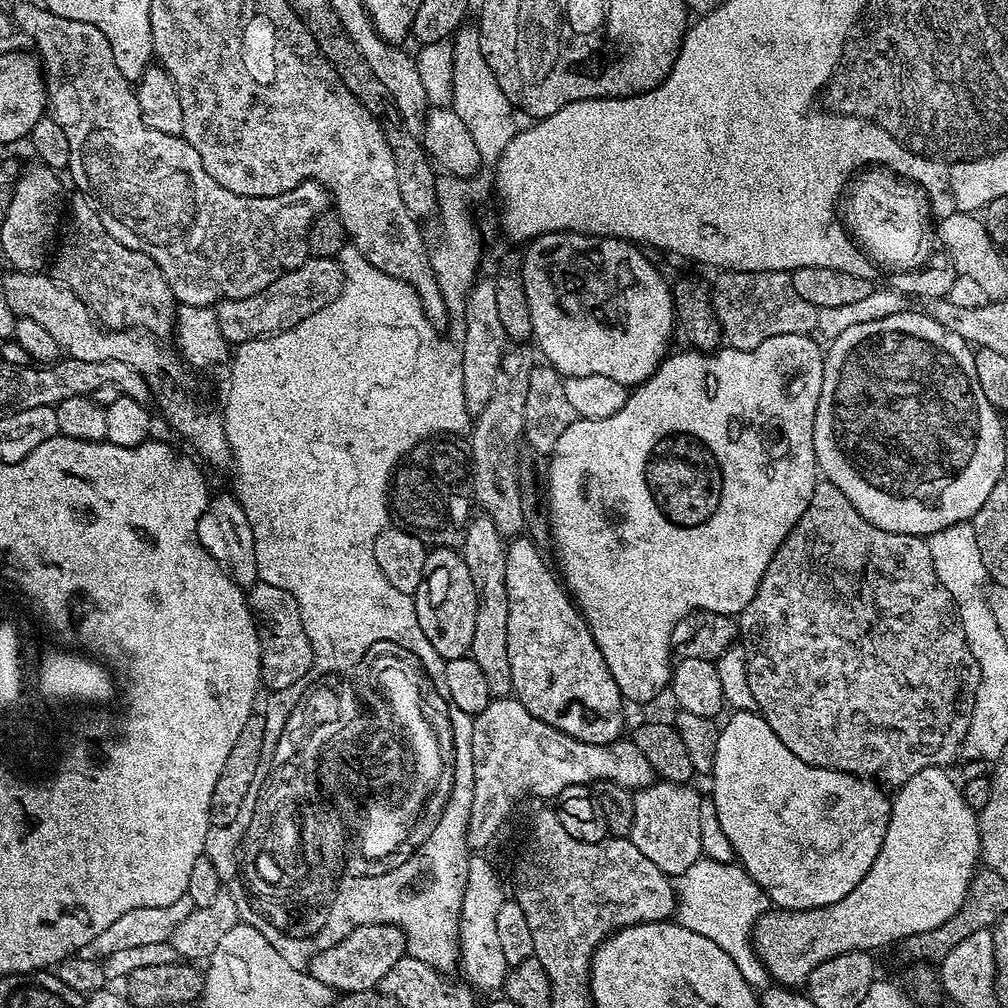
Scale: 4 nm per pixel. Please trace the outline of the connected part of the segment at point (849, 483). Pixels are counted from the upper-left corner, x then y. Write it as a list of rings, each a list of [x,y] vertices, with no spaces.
[[[909,310],[894,314],[890,318],[882,318],[882,322],[862,322],[862,326],[850,326],[850,330],[844,331],[843,334],[838,334],[838,338],[831,341],[829,348],[832,349],[827,349],[824,358],[822,394],[818,398],[818,410],[814,418],[814,454],[816,455],[816,467],[822,473],[823,479],[830,481],[834,486],[838,486],[838,490],[842,490],[842,494],[846,494],[846,498],[850,498],[850,502],[854,502],[854,510],[858,510],[858,514],[862,514],[862,518],[866,518],[866,522],[870,522],[874,526],[894,534],[910,534],[911,536],[927,538],[933,536],[938,530],[946,530],[955,524],[971,521],[972,516],[978,514],[978,510],[982,510],[982,502],[986,502],[986,497],[990,495],[990,490],[994,490],[994,486],[1001,483],[1003,476],[1000,475],[1004,472],[1004,428],[1000,425],[1002,416],[982,394],[982,389],[978,384],[978,375],[975,373],[975,351],[973,345],[969,344],[958,334],[954,334],[954,330],[946,330],[946,326],[942,326],[936,321],[935,315],[928,314],[928,316],[923,316],[920,312]]]

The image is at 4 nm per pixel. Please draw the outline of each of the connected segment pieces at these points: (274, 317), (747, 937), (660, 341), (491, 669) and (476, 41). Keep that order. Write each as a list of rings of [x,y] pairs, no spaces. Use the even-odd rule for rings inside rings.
[[[318,256],[308,259],[298,270],[290,270],[290,274],[282,274],[266,290],[258,290],[258,294],[250,294],[237,300],[222,300],[215,305],[218,326],[229,345],[245,344],[251,340],[266,340],[288,332],[298,326],[303,319],[322,310],[330,302],[338,298],[344,290],[344,275],[335,259]]]
[[[701,856],[689,870],[673,879],[673,888],[677,895],[676,922],[721,947],[752,988],[762,992],[771,987],[771,976],[757,958],[751,937],[757,921],[769,911],[770,901],[744,868],[736,862],[720,863],[716,859]]]
[[[547,232],[547,234],[546,234],[546,235],[545,235],[545,236],[537,236],[537,237],[535,237],[535,239],[533,239],[533,240],[532,240],[532,241],[531,241],[531,243],[529,243],[529,244],[528,244],[528,245],[527,245],[527,248],[528,248],[528,253],[527,253],[527,252],[526,252],[526,251],[525,251],[525,252],[524,252],[524,253],[523,253],[523,256],[522,256],[522,263],[523,263],[523,265],[524,265],[524,285],[525,285],[525,286],[526,286],[526,302],[530,302],[530,322],[531,322],[531,323],[532,323],[532,340],[533,340],[533,341],[534,341],[534,344],[535,344],[535,347],[536,347],[536,348],[537,348],[537,349],[538,349],[538,352],[539,352],[539,348],[538,348],[538,347],[540,347],[540,352],[541,352],[541,354],[542,354],[542,355],[544,355],[544,356],[545,356],[545,358],[546,358],[546,359],[548,359],[548,360],[545,360],[545,361],[547,361],[547,363],[548,363],[548,364],[549,364],[549,365],[550,365],[550,367],[551,367],[551,368],[553,368],[553,370],[555,370],[555,371],[556,371],[556,372],[559,372],[559,373],[560,373],[560,375],[561,375],[561,376],[563,376],[563,377],[566,377],[566,376],[585,376],[585,375],[586,375],[586,374],[602,374],[602,375],[603,375],[603,376],[604,376],[604,377],[605,377],[605,378],[610,378],[610,379],[612,379],[612,380],[613,380],[613,382],[622,382],[622,383],[623,383],[623,384],[624,384],[624,385],[625,385],[625,386],[635,386],[635,385],[637,385],[637,384],[642,384],[642,383],[645,383],[645,382],[647,382],[647,380],[648,380],[648,379],[650,379],[650,378],[651,378],[651,376],[653,376],[653,375],[654,375],[654,373],[656,373],[656,370],[657,370],[657,368],[659,368],[659,367],[660,367],[660,364],[661,364],[661,363],[662,363],[662,362],[663,362],[663,361],[664,361],[664,358],[665,358],[665,356],[667,356],[667,355],[669,355],[669,352],[670,352],[670,347],[669,347],[669,348],[668,348],[668,339],[670,339],[670,338],[671,338],[671,336],[672,336],[672,328],[673,328],[673,329],[674,329],[674,309],[673,309],[673,306],[672,306],[672,289],[671,289],[671,287],[670,287],[670,284],[669,284],[669,281],[667,281],[667,282],[666,282],[666,281],[664,281],[664,276],[663,276],[663,274],[662,274],[662,273],[660,273],[660,272],[659,272],[659,270],[658,270],[658,269],[656,269],[656,268],[655,268],[655,266],[654,266],[654,265],[652,265],[652,264],[651,264],[651,262],[650,262],[650,261],[648,261],[648,260],[647,260],[647,258],[646,258],[646,257],[644,257],[644,256],[643,256],[643,254],[642,254],[642,253],[640,253],[640,252],[643,252],[643,251],[641,251],[641,249],[640,249],[640,248],[639,248],[639,247],[637,247],[637,245],[635,245],[635,244],[633,244],[633,243],[631,243],[631,242],[629,242],[629,241],[626,241],[626,240],[619,240],[619,239],[618,239],[618,238],[614,238],[614,237],[613,237],[613,236],[587,236],[587,235],[586,235],[586,233],[584,233],[584,232]]]
[[[483,514],[473,515],[468,521],[467,528],[464,529],[462,545],[465,564],[469,567],[474,586],[477,588],[477,618],[475,619],[475,631],[470,655],[474,662],[478,662],[478,666],[486,678],[486,686],[493,698],[508,698],[513,695],[512,679],[510,678],[510,653],[506,650],[506,621],[510,618],[510,606],[506,598],[505,551],[505,537],[501,536],[492,519]]]
[[[468,27],[457,28],[451,41],[454,54],[454,94],[450,107],[458,114],[458,118],[462,118],[462,122],[466,122],[466,130],[474,134],[474,142],[481,145],[487,140],[500,139],[500,142],[507,142],[517,131],[517,113],[506,98],[506,94],[502,94],[502,86],[498,86],[494,70],[486,66],[486,58],[480,45],[479,27]]]

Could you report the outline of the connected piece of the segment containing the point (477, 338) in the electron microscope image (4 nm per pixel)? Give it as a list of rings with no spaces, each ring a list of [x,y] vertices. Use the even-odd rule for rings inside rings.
[[[477,279],[476,283],[472,285],[468,301],[462,313],[462,319],[464,319],[464,340],[462,339],[462,351],[460,354],[460,361],[462,362],[462,386],[466,394],[466,406],[469,413],[472,414],[480,413],[486,406],[486,402],[490,402],[490,394],[494,394],[494,382],[500,369],[500,363],[510,344],[506,330],[502,330],[502,321],[498,318],[498,305],[496,295],[494,294],[494,279],[484,279]]]

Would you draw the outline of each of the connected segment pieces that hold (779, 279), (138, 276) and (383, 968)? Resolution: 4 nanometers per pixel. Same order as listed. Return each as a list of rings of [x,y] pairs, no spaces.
[[[725,269],[715,276],[717,278],[710,286],[712,309],[729,347],[752,352],[766,342],[766,338],[781,334],[807,336],[816,332],[820,311],[795,293],[791,273]]]
[[[76,196],[72,200],[68,233],[64,241],[62,236],[60,249],[58,244],[54,252],[55,279],[71,290],[105,328],[138,328],[157,338],[171,337],[176,326],[178,301],[162,270],[158,270],[146,253],[122,246],[122,242],[106,230],[97,205],[85,196]]]
[[[358,924],[342,942],[313,956],[306,968],[314,978],[318,978],[318,982],[330,986],[337,993],[361,992],[375,989],[405,954],[404,931],[401,928],[395,928],[393,924]]]

